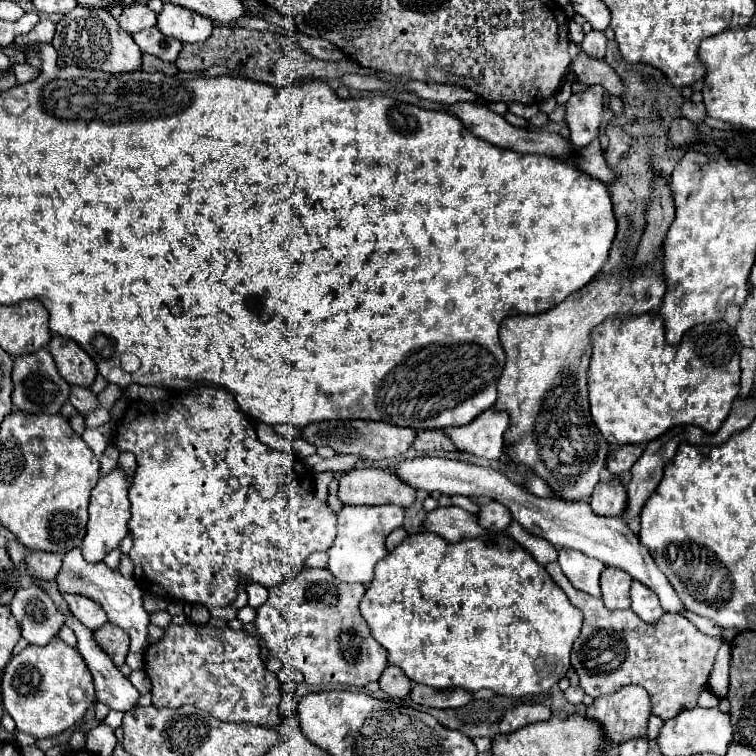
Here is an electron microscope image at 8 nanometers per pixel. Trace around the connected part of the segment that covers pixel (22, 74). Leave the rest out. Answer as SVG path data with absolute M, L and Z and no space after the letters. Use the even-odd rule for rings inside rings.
M13 65L13 73L17 77L19 83L27 83L27 81L33 81L39 77L39 69L31 67L31 65Z

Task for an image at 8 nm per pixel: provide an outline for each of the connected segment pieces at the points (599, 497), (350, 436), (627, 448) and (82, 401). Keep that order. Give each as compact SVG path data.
M617 477L597 483L591 497L591 509L603 517L619 517L625 511L625 503L627 493Z
M361 419L311 423L303 429L303 439L307 439L309 443L315 443L317 447L327 445L335 453L357 455L357 457L367 459L367 461L381 461L381 459L401 457L407 449L411 449L415 437L417 437L417 431L413 431L413 429L389 425L389 423L383 423L383 421L361 421Z
M617 445L617 447L611 447L611 451L607 455L609 473L613 473L613 475L627 473L633 467L633 463L641 457L641 453L643 453L641 445Z
M77 385L71 387L69 403L71 403L81 415L87 415L87 413L91 413L91 411L95 411L95 409L99 407L99 399L97 399L97 395L95 395L89 387L80 387Z

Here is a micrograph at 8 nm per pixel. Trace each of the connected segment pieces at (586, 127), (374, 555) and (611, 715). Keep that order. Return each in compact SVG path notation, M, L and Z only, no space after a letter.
M591 85L581 93L573 93L565 105L565 123L571 131L569 139L573 145L591 143L599 135L599 121L593 113L593 105L603 105L605 89L601 85Z
M343 505L343 509L337 515L337 539L333 541L329 555L327 569L345 583L363 583L367 585L373 579L375 565L385 559L385 539L387 535L401 527L405 519L405 509L397 505Z
M637 685L623 687L617 693L603 695L587 707L587 717L601 723L611 743L621 743L647 733L651 701L645 689Z

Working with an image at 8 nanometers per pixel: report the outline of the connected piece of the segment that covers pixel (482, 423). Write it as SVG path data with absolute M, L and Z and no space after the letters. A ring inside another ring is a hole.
M493 407L491 411L483 411L473 423L467 423L465 427L449 427L445 433L459 451L499 463L503 455L503 431L507 425L507 413L497 413Z

